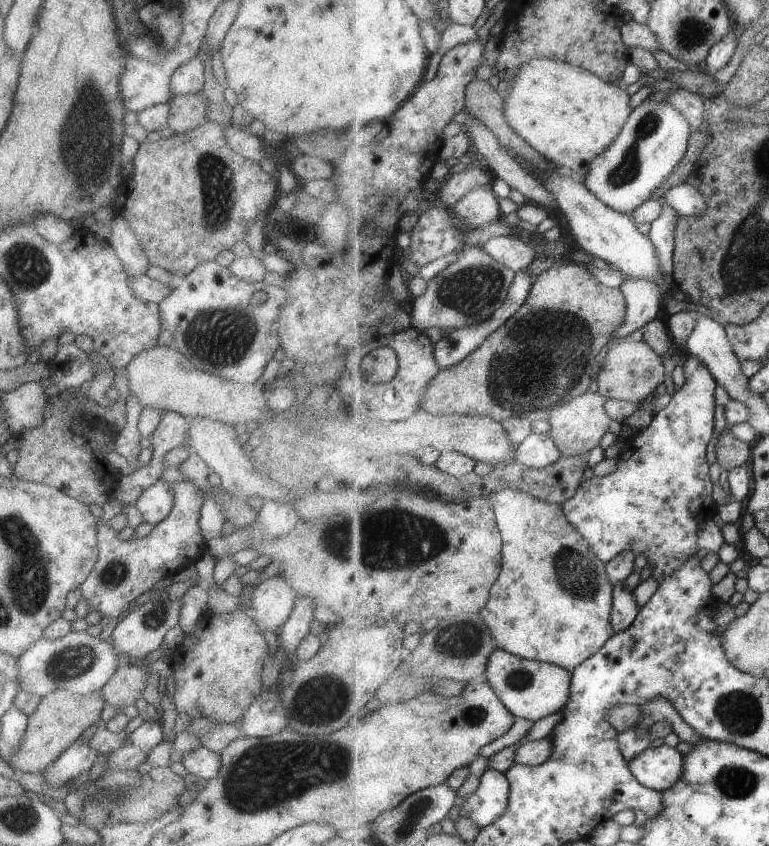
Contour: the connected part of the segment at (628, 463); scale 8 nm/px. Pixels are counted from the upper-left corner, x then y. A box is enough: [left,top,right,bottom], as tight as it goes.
[563,356,722,580]

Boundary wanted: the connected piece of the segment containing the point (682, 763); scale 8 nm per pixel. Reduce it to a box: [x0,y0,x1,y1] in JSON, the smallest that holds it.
[629,747,687,791]

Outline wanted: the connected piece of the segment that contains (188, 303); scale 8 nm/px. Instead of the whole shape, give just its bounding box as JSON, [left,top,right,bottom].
[157,261,288,383]

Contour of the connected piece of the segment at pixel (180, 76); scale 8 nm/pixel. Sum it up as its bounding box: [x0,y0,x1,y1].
[170,55,204,98]

